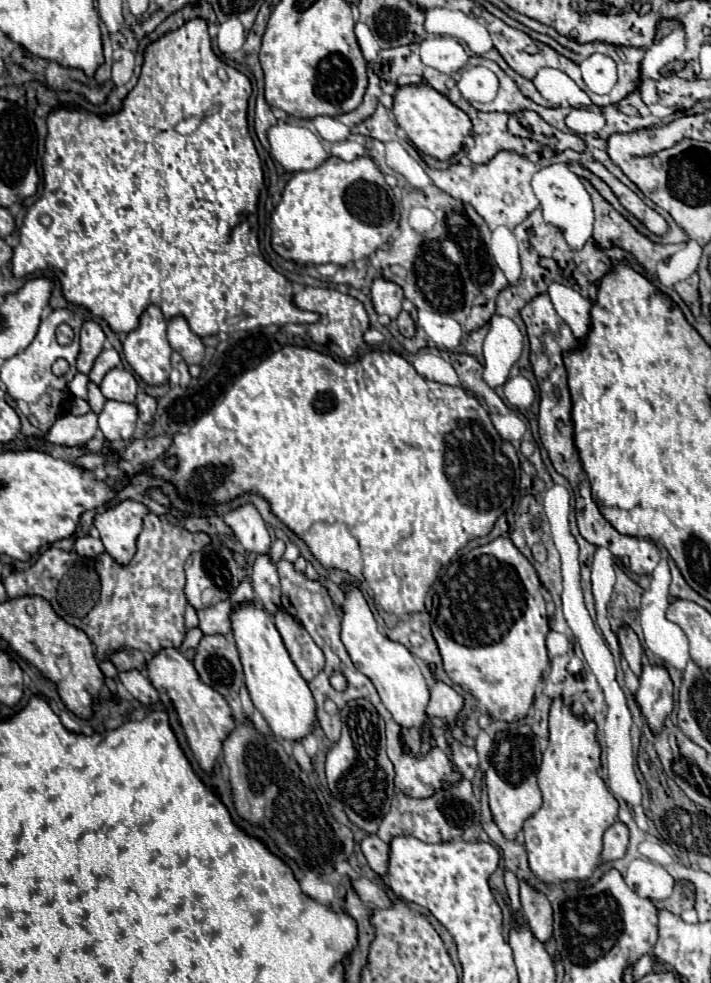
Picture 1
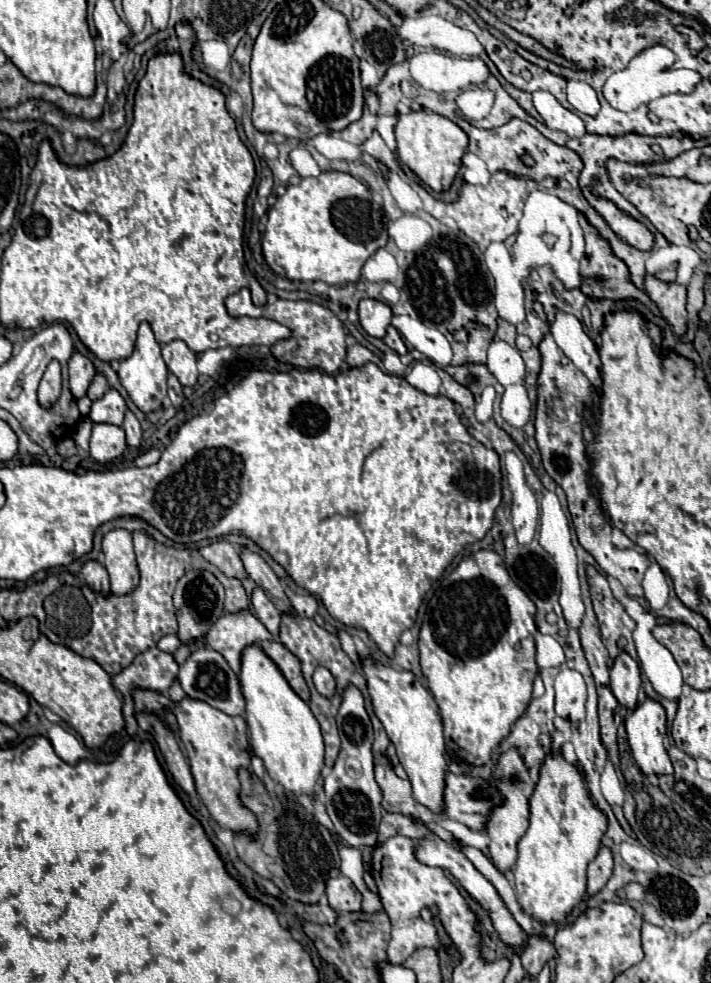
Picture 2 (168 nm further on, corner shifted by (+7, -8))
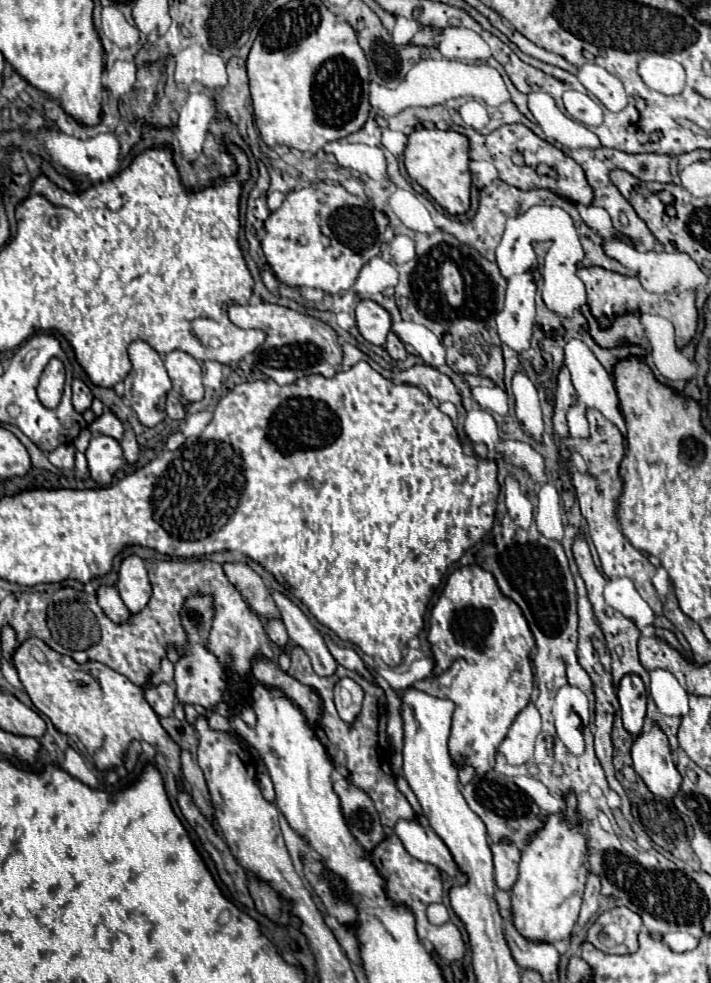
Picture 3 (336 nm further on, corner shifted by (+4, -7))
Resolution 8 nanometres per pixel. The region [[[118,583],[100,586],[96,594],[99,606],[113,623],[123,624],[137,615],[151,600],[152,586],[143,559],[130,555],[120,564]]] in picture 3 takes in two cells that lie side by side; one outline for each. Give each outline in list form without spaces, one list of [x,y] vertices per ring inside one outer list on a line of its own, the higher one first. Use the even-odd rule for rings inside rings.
[[[138,555],[128,556],[120,566],[116,589],[129,612],[135,616],[151,600],[152,586],[148,577],[148,568]]]
[[[100,586],[96,594],[99,606],[103,609],[103,612],[113,623],[123,624],[132,617],[131,612],[127,609],[118,589],[114,586]]]

